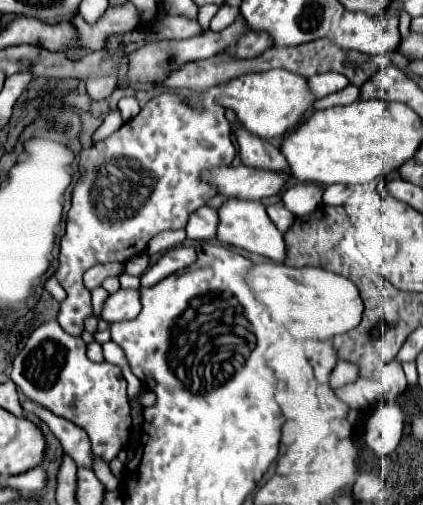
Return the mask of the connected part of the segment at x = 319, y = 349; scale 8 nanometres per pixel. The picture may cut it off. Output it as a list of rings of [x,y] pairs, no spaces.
[[[308,341],[306,355],[314,369],[316,383],[326,383],[338,361],[338,355],[336,355],[332,343],[330,341]]]

